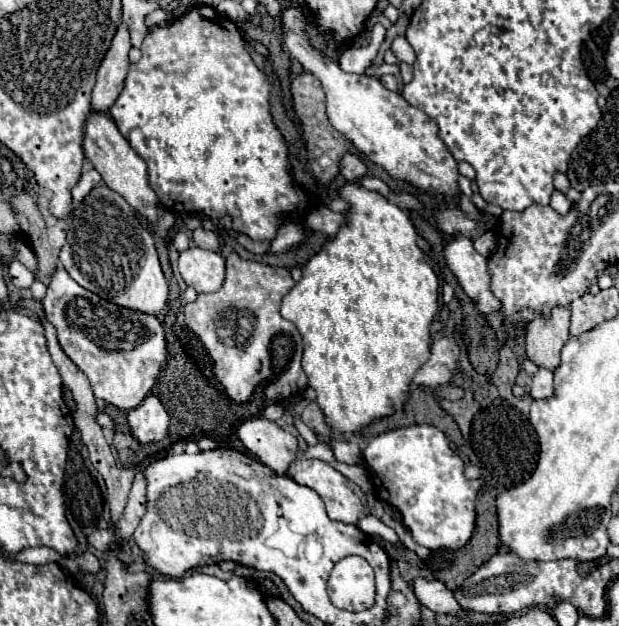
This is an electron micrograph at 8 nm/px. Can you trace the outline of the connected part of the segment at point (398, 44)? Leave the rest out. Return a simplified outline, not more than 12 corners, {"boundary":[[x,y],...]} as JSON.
{"boundary":[[395,37],[391,49],[401,63],[415,63],[415,51],[405,37]]}

